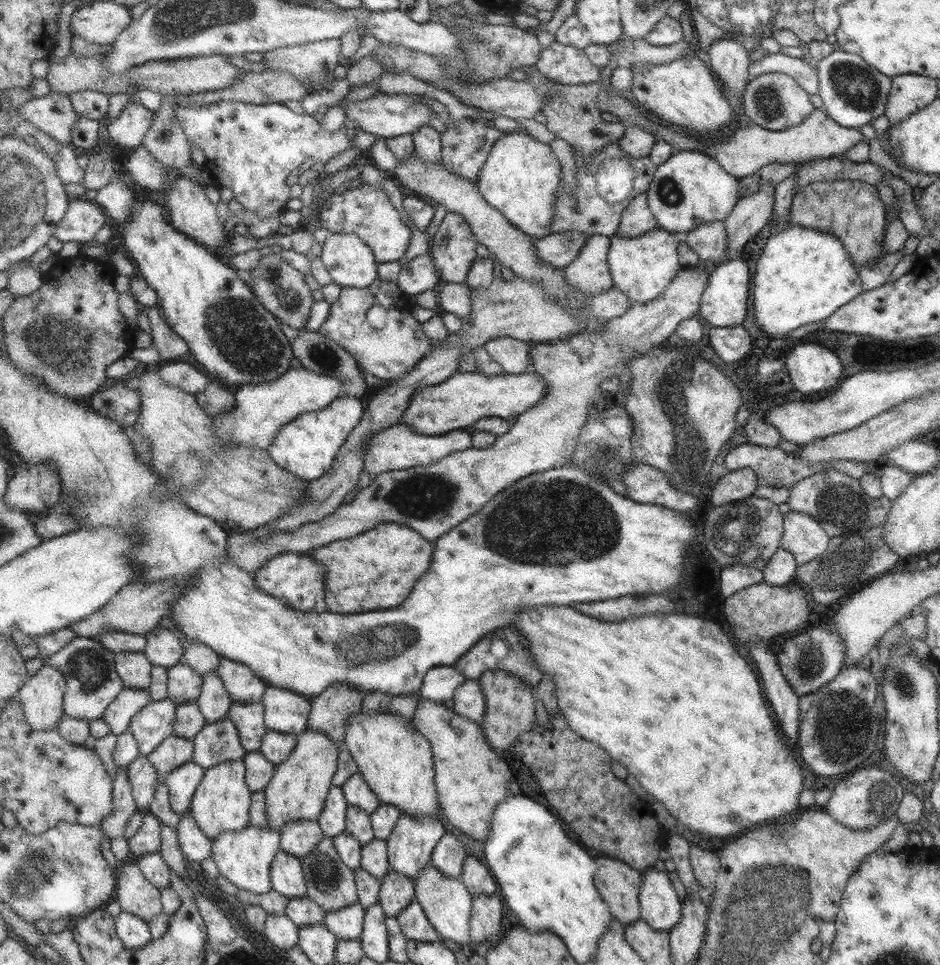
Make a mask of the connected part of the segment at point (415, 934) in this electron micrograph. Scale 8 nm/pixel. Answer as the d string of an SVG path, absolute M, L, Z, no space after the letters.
M417 900L401 911L397 917L409 941L437 943L443 939L434 924L431 924L427 918L422 904Z

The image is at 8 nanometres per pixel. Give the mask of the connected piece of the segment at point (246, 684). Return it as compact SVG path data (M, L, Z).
M221 657L215 672L224 680L232 698L245 704L262 701L269 687L250 666L225 657Z

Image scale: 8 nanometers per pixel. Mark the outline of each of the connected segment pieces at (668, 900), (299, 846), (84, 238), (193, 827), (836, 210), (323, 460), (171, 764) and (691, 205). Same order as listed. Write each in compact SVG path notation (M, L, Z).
M645 870L642 888L638 892L640 916L652 929L669 932L681 919L681 901L678 899L666 872Z
M298 820L282 828L282 850L299 859L305 858L325 837L317 820Z
M83 197L72 200L54 236L61 243L84 243L93 240L103 224L107 224L107 216L103 211L100 205L95 206Z
M191 811L182 816L178 837L187 860L200 863L212 858L214 840L204 833Z
M852 179L850 183L851 186L845 188L843 192L829 192L829 194L819 192L815 196L817 204L813 204L813 194L802 194L803 202L799 204L798 194L793 193L793 206L790 208L788 221L803 228L818 229L835 235L842 241L847 256L856 267L869 267L875 261L875 256L882 250L881 240L885 236L883 232L885 212L883 212L883 204L875 196L874 186L855 179Z
M341 396L329 407L315 412L306 412L295 422L285 426L268 451L283 470L292 472L304 482L318 480L333 468L342 446L350 438L354 428L362 423L365 411L366 408L361 404L361 399L354 396Z
M172 735L161 746L157 747L157 750L148 758L161 778L164 779L177 768L194 761L194 755L194 740L187 740L178 735Z
M673 151L663 164L656 166L646 196L657 226L680 235L702 224L722 221L738 202L735 178L714 157L699 151Z

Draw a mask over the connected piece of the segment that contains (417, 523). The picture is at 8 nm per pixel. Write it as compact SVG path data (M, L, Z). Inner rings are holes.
M685 267L657 299L630 306L626 315L603 324L599 332L577 332L569 341L531 344L529 355L533 366L529 371L543 377L545 395L533 408L515 417L510 429L496 435L489 448L469 447L452 452L435 464L375 475L373 484L357 492L350 503L343 503L333 514L319 522L305 524L299 530L271 531L258 539L245 531L230 533L226 550L228 556L239 568L255 575L276 556L308 554L338 540L355 538L382 523L406 525L435 544L510 484L517 483L524 476L565 464L600 396L599 383L608 376L618 376L631 359L646 353L649 348L664 344L683 320L698 313L707 287L707 276L705 270Z

